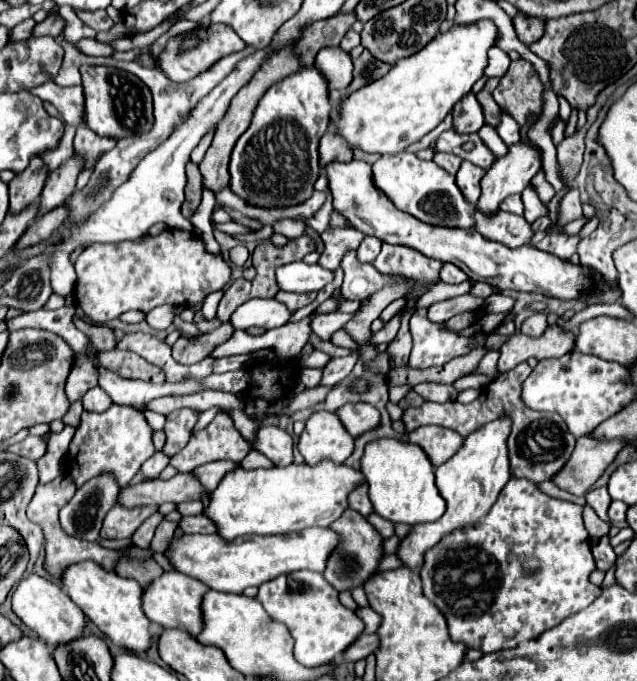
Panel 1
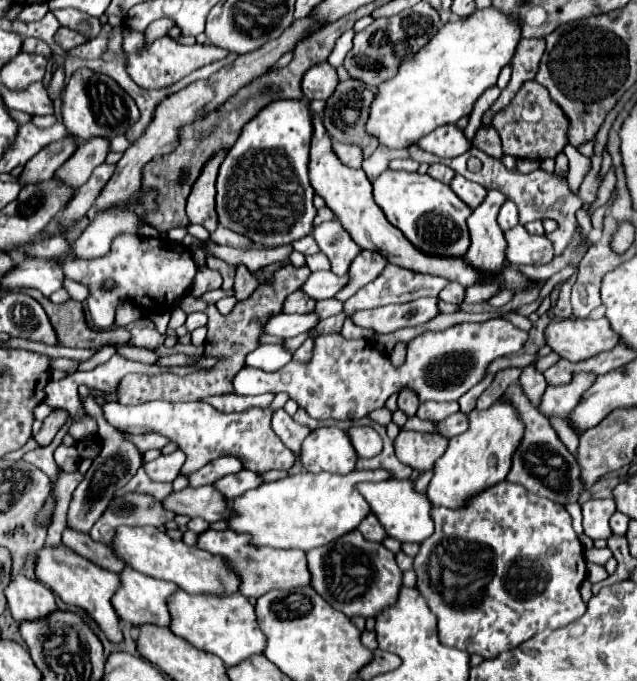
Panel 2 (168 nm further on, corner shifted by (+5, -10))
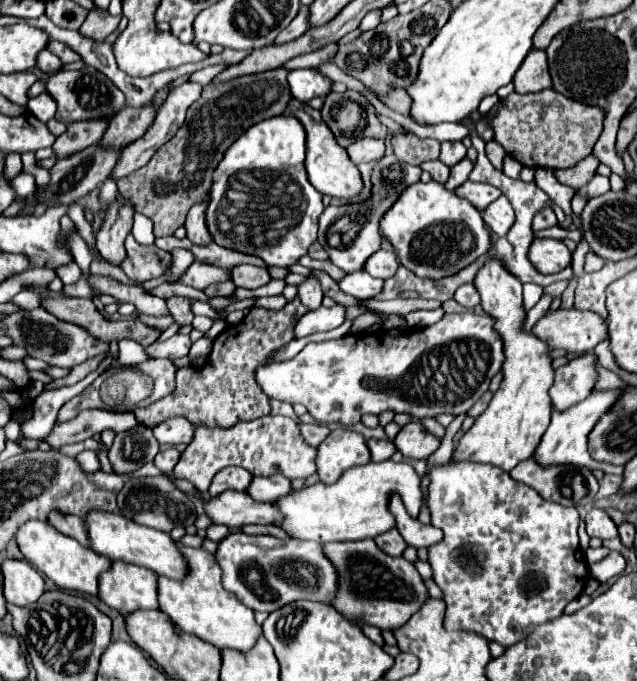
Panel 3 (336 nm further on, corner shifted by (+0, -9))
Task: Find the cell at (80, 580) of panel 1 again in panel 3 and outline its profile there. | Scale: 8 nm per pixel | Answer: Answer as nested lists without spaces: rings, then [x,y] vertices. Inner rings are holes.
[[[30,519],[24,525],[20,525],[20,529],[16,531],[16,543],[20,553],[26,557],[26,561],[30,561],[40,573],[50,577],[56,583],[56,587],[66,591],[96,595],[96,579],[110,565],[108,557],[98,555],[90,547],[80,545],[76,539],[62,535],[50,523],[38,519]]]

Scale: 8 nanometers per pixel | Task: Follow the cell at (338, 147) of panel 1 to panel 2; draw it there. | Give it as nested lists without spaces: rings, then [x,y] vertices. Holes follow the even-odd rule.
[[[333,142],[333,152],[337,154],[337,158],[349,166],[349,168],[361,168],[361,150],[359,146],[351,146],[351,144],[341,144],[341,142]]]

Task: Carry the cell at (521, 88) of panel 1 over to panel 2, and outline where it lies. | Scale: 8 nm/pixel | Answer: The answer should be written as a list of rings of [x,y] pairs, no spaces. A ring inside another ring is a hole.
[[[535,80],[525,82],[519,88],[517,96],[511,100],[511,104],[505,106],[503,110],[495,112],[493,124],[495,124],[495,130],[501,136],[503,152],[505,154],[515,154],[515,158],[535,158],[535,160],[543,160],[547,156],[555,158],[563,150],[563,146],[567,144],[567,118],[565,118],[563,110],[559,110],[559,106],[555,106],[551,96],[547,94],[547,90],[543,86],[539,86],[539,82],[535,82]],[[527,102],[541,106],[543,116],[541,116],[539,122],[525,122],[521,118],[523,106]]]

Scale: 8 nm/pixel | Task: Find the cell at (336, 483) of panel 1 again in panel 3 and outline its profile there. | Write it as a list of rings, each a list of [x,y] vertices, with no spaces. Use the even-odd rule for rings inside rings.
[[[374,463],[368,465],[356,465],[342,473],[342,477],[332,483],[316,483],[312,487],[302,487],[292,491],[290,495],[282,497],[276,505],[284,513],[284,521],[280,527],[288,531],[294,539],[312,539],[320,543],[328,541],[358,541],[382,535],[396,527],[394,515],[390,513],[388,501],[394,493],[400,495],[400,499],[406,503],[408,513],[418,519],[424,493],[422,493],[422,479],[408,463]]]

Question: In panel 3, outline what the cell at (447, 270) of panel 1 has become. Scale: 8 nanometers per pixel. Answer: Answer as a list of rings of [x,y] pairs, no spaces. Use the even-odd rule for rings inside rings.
[[[468,283],[468,285],[462,285],[462,287],[456,291],[454,299],[456,299],[462,307],[466,307],[466,309],[474,309],[474,307],[480,303],[480,293],[476,291],[476,287],[474,287],[472,283]]]

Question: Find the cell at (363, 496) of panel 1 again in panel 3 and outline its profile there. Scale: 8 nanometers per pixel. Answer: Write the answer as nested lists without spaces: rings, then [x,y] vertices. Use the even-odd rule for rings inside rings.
[[[390,529],[388,533],[382,533],[380,537],[376,537],[374,541],[376,541],[376,545],[378,545],[384,553],[388,553],[390,557],[400,557],[400,555],[404,553],[404,549],[408,547],[406,541],[400,537],[398,529]]]

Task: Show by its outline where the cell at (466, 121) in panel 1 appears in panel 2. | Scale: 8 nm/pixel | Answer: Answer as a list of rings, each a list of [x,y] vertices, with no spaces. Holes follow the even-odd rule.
[[[445,124],[427,134],[427,138],[421,138],[419,146],[441,158],[455,158],[471,148],[471,140],[459,126]]]

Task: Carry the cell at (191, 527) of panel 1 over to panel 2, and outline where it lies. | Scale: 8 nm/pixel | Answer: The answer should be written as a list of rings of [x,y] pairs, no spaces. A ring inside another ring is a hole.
[[[205,530],[197,536],[197,546],[211,554],[223,554],[233,562],[235,572],[241,576],[241,594],[247,598],[259,598],[273,588],[295,588],[307,586],[311,576],[307,574],[307,560],[303,550],[275,550],[275,548],[257,548],[247,542],[247,534],[237,534],[233,530]]]

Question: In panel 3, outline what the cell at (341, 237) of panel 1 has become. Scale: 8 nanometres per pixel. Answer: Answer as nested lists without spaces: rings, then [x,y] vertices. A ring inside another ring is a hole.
[[[396,155],[382,157],[372,169],[372,195],[362,203],[346,203],[346,205],[328,205],[320,215],[320,231],[318,243],[328,251],[330,261],[338,265],[346,273],[360,271],[366,259],[382,247],[382,237],[378,233],[378,223],[384,213],[396,203],[400,193],[420,181],[422,169],[416,165],[402,163]]]

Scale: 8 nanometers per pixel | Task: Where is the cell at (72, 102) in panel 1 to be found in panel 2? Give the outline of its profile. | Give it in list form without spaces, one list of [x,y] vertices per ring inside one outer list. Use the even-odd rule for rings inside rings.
[[[35,82],[35,86],[29,86],[27,90],[21,90],[21,92],[11,92],[1,88],[1,96],[11,110],[21,110],[29,116],[53,114],[53,102],[41,82],[39,84]]]

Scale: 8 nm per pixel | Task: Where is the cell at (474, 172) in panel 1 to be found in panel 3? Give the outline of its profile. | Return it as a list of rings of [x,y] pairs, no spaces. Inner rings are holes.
[[[466,181],[464,185],[460,185],[456,191],[454,191],[458,197],[470,201],[478,211],[484,211],[492,201],[496,201],[502,191],[488,185],[488,183],[472,183],[472,181]]]

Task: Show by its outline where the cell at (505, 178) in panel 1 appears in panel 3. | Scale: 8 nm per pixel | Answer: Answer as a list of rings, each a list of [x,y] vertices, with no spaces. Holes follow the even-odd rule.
[[[488,261],[488,265],[484,265],[484,269],[480,269],[480,273],[476,275],[474,285],[482,295],[482,309],[494,319],[494,329],[504,341],[506,361],[502,365],[500,389],[492,397],[488,409],[474,421],[472,429],[464,433],[452,459],[492,463],[504,471],[510,471],[520,461],[532,457],[536,441],[540,441],[544,429],[550,425],[552,403],[548,389],[554,383],[554,367],[550,347],[524,331],[526,311],[522,307],[520,281],[516,281],[516,277],[512,277],[510,273],[504,273],[500,261]]]

